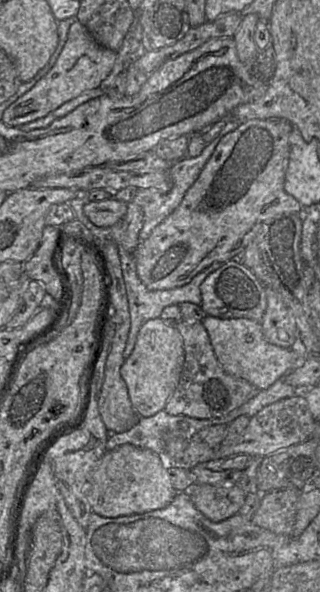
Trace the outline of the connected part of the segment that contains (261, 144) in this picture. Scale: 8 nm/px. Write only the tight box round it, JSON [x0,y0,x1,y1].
[133,119,304,290]

